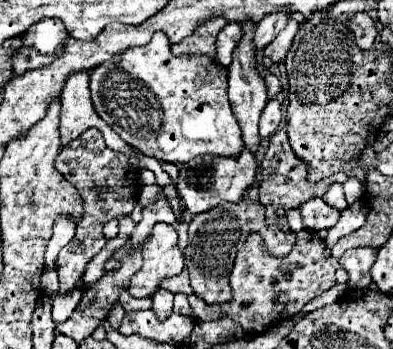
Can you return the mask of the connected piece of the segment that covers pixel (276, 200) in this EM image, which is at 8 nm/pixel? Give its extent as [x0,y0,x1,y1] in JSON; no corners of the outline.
[260,130,346,226]

